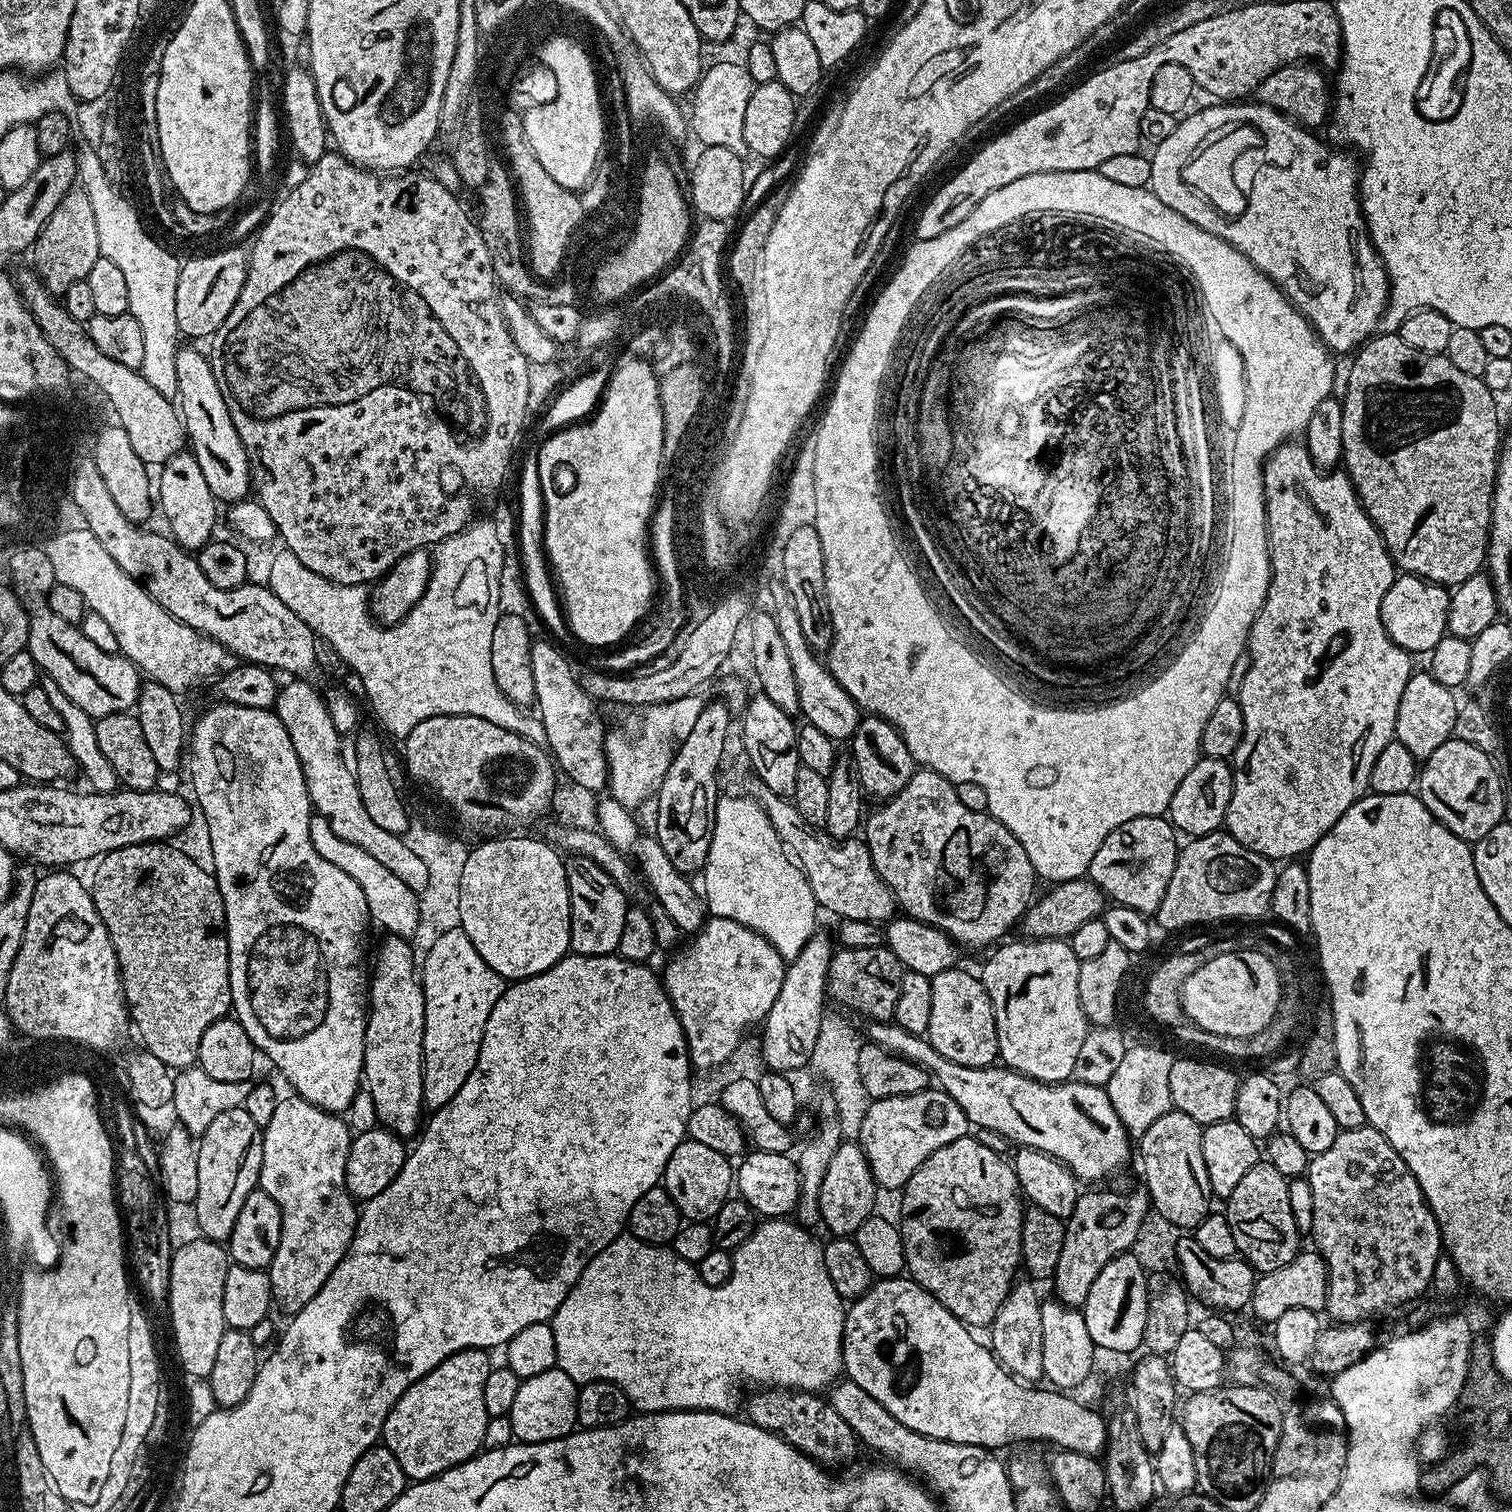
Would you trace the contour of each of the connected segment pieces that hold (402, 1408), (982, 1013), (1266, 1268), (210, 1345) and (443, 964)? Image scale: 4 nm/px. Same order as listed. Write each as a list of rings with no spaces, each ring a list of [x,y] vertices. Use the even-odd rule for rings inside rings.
[[[467,1348],[455,1352],[450,1358],[443,1360],[437,1368],[430,1370],[418,1382],[414,1382],[398,1398],[398,1402],[390,1410],[384,1423],[382,1433],[383,1447],[388,1448],[394,1458],[398,1458],[398,1466],[402,1466],[405,1477],[409,1481],[429,1480],[462,1462],[477,1455],[484,1448],[484,1435],[490,1419],[486,1410],[486,1401],[482,1398],[482,1390],[486,1386],[486,1374],[494,1367],[489,1353],[483,1348]]]
[[[957,966],[931,977],[930,1026],[926,1039],[932,1043],[934,1050],[938,1050],[938,1054],[942,1054],[942,1058],[950,1058],[950,1062],[958,1062],[958,1066],[991,1068],[997,1063],[1000,1051],[990,994],[977,973],[975,976],[962,969]]]
[[[1261,1158],[1256,1161],[1254,1166],[1250,1166],[1250,1171],[1239,1180],[1238,1186],[1234,1186],[1232,1193],[1226,1197],[1226,1204],[1228,1204],[1226,1215],[1228,1217],[1228,1221],[1230,1222],[1230,1231],[1234,1233],[1234,1246],[1236,1247],[1236,1251],[1241,1257],[1243,1257],[1243,1259],[1247,1260],[1248,1263],[1252,1265],[1253,1269],[1255,1269],[1257,1273],[1260,1274],[1269,1272],[1270,1270],[1278,1270],[1278,1266],[1286,1266],[1286,1262],[1290,1262],[1299,1254],[1299,1252],[1302,1251],[1302,1244],[1300,1244],[1302,1234],[1294,1222],[1294,1210],[1290,1210],[1290,1190],[1288,1189],[1288,1182],[1289,1177],[1282,1175],[1269,1160],[1266,1158]]]
[[[199,1238],[173,1251],[166,1308],[172,1311],[176,1352],[189,1377],[206,1378],[210,1370],[214,1370],[218,1341],[226,1327],[222,1314],[222,1286],[226,1286],[229,1267],[230,1257],[225,1245],[215,1240]]]
[[[460,926],[437,939],[420,966],[426,1026],[423,1027],[423,1098],[429,1111],[450,1102],[469,1077],[480,1053],[486,1019],[507,988],[501,976],[483,962]]]

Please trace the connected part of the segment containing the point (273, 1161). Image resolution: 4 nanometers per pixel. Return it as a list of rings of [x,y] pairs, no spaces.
[[[288,1094],[285,1100],[284,1097],[277,1099],[274,1106],[274,1115],[270,1118],[268,1125],[262,1130],[264,1141],[262,1142],[262,1166],[260,1167],[259,1187],[263,1188],[266,1194],[270,1194],[270,1198],[274,1198],[274,1202],[278,1202],[278,1210],[282,1214],[282,1234],[278,1242],[278,1250],[266,1271],[272,1283],[272,1299],[275,1307],[288,1312],[287,1314],[294,1314],[298,1310],[302,1310],[302,1306],[306,1306],[306,1302],[310,1302],[310,1298],[314,1298],[314,1294],[318,1294],[318,1290],[322,1290],[326,1278],[330,1278],[330,1274],[334,1274],[338,1262],[342,1262],[342,1258],[348,1253],[348,1247],[352,1244],[352,1235],[356,1232],[358,1204],[346,1190],[346,1154],[350,1150],[350,1142],[354,1132],[353,1129],[348,1129],[348,1124],[344,1119],[343,1115],[327,1112],[310,1102],[306,1102],[298,1095]]]

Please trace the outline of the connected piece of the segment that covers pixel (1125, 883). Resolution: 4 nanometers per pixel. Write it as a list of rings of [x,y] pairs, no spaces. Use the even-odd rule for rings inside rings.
[[[1143,816],[1128,818],[1118,826],[1098,846],[1098,854],[1094,854],[1094,862],[1090,862],[1087,879],[1091,880],[1109,901],[1117,905],[1133,908],[1145,914],[1154,914],[1162,902],[1162,894],[1166,894],[1166,886],[1170,886],[1170,874],[1174,874],[1176,857],[1178,855],[1178,833],[1164,816]]]

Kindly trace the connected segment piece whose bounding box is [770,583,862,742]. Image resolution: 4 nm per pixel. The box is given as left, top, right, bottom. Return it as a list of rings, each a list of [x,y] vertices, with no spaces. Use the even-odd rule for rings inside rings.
[[[773,583],[770,589],[776,599],[776,605],[770,608],[770,614],[780,627],[782,642],[786,645],[790,666],[794,670],[794,683],[798,685],[799,715],[804,716],[803,719],[810,726],[818,726],[818,730],[822,730],[822,734],[826,734],[831,740],[851,741],[858,722],[862,719],[862,709],[854,702],[854,698],[850,698],[850,694],[846,694],[846,690],[842,690],[842,686],[838,686],[827,663],[812,651],[810,642],[806,642],[806,634],[802,634],[802,626],[798,622],[798,610],[794,610],[792,601],[784,591],[783,583]]]

